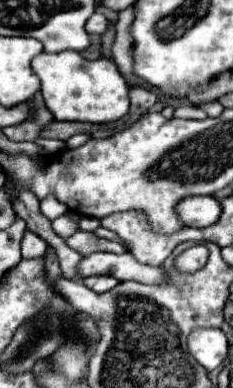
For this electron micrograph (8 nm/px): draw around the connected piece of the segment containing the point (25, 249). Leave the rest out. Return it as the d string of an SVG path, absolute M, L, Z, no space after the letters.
M28 229L24 231L24 237L22 237L22 243L20 243L20 249L22 249L22 259L36 259L36 257L42 257L44 251L46 251L46 241L32 235Z

